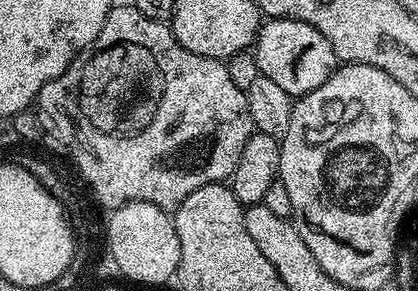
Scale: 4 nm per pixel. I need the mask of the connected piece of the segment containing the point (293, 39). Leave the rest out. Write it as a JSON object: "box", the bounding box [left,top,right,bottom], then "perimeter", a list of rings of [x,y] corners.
{"box":[254,19,338,98],"perimeter":[[[265,19],[260,25],[260,33],[256,35],[254,55],[260,74],[270,78],[270,82],[275,82],[293,98],[318,90],[318,86],[322,86],[322,82],[326,82],[326,78],[330,78],[338,67],[336,52],[330,42],[326,42],[314,26],[301,20]]]}

